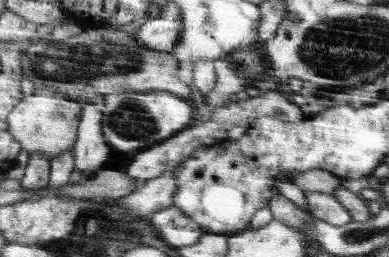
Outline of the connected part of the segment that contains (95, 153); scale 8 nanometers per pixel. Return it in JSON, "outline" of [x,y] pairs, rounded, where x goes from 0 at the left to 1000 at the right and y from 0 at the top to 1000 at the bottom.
{"outline":[[[242,401],[216,409],[216,440],[206,475],[203,553],[198,553],[195,650],[208,661],[254,661],[280,638],[280,591],[290,591],[262,521],[260,412]]]}

